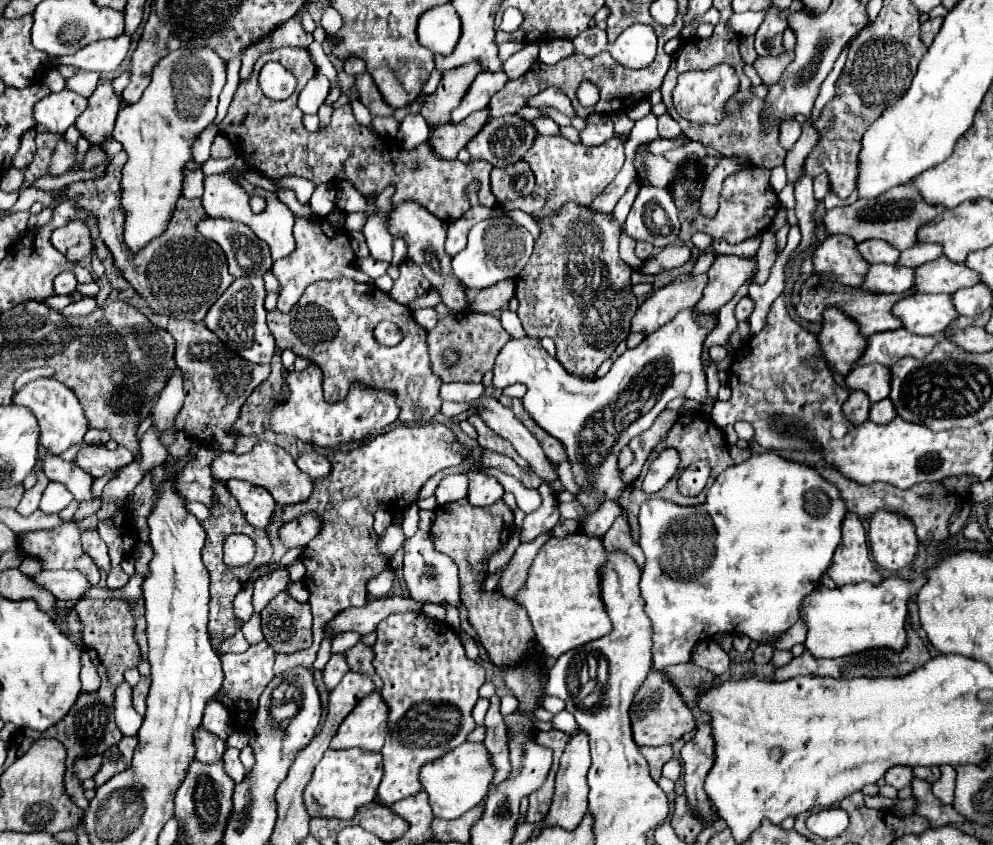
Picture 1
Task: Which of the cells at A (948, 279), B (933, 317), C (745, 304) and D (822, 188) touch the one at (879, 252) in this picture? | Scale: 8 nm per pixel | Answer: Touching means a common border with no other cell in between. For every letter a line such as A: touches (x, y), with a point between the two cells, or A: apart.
A: apart
B: apart
C: apart
D: apart

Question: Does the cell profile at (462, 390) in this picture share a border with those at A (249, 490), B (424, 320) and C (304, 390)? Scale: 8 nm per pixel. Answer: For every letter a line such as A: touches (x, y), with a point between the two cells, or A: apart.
A: apart
B: apart
C: apart

